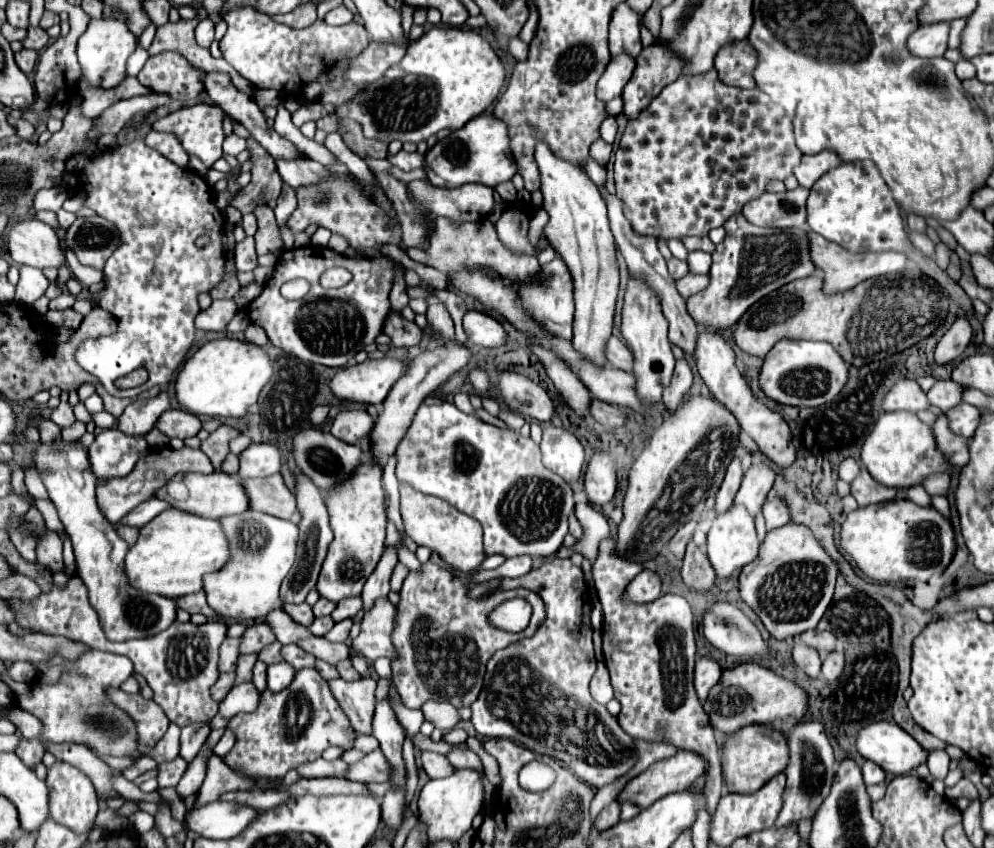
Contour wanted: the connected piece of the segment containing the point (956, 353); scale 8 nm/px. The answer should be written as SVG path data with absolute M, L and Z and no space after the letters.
M968 317L956 319L954 325L944 333L940 343L936 345L936 353L934 353L936 363L946 365L950 361L956 361L964 353L966 345L970 343L970 337L972 337L972 327Z

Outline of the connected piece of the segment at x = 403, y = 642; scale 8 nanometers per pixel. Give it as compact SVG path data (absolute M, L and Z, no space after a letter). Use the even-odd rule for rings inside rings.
M432 561L424 563L420 571L410 571L404 579L394 629L394 645L400 655L392 663L392 675L400 701L406 707L420 709L428 699L452 703L456 709L472 705L482 689L488 659L510 643L530 637L546 615L544 601L530 589L494 591L484 597L470 597L468 591L470 587L454 575L454 571ZM512 597L522 597L532 605L530 625L520 633L506 633L490 627L488 613L504 599Z

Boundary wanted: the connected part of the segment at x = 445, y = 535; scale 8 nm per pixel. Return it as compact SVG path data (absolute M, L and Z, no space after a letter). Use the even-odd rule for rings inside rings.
M400 483L400 513L404 519L406 535L412 537L416 545L426 545L436 551L452 569L460 573L470 573L478 569L480 563L486 559L482 549L482 525L476 519L462 515L446 501L434 495L420 493L408 483Z

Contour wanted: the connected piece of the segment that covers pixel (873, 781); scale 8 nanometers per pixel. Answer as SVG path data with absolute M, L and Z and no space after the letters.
M864 761L862 775L864 775L864 783L866 785L878 785L886 777L886 773L882 771L882 767L878 767L874 761Z

